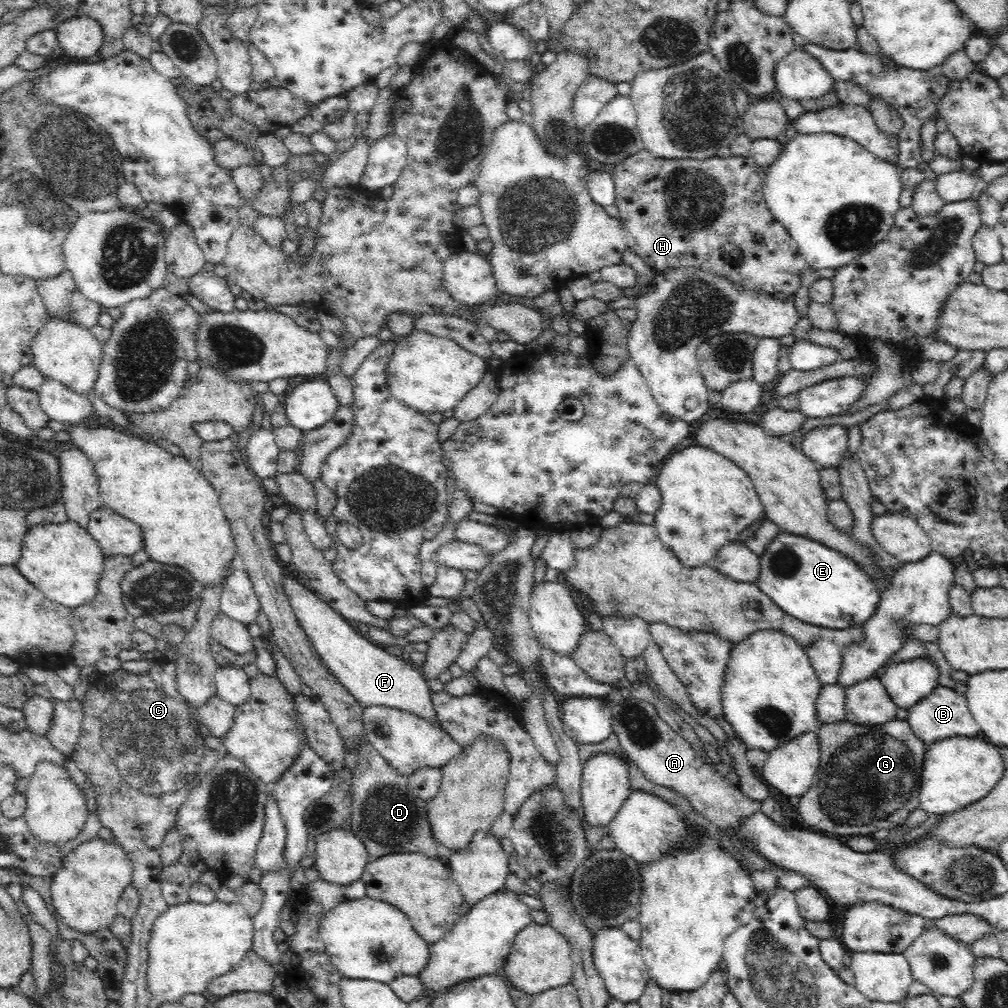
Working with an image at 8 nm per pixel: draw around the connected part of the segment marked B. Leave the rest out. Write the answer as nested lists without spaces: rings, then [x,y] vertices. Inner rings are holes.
[[[942,685],[936,686],[926,698],[922,698],[906,711],[905,720],[910,725],[913,734],[927,746],[945,737],[978,737],[980,735],[980,727],[968,710],[966,697]]]

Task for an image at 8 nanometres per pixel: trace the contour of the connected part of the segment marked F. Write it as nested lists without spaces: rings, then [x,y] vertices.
[[[284,575],[283,583],[292,611],[317,654],[361,706],[387,706],[415,714],[436,727],[441,726],[428,682],[404,656],[378,646],[362,636],[353,623],[335,612],[326,602],[319,600],[313,591],[298,583],[292,575]]]

